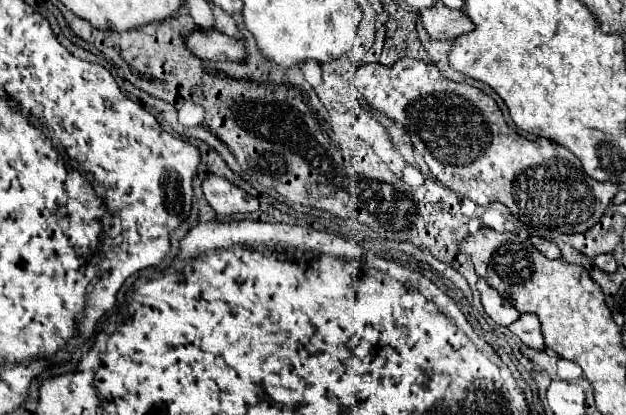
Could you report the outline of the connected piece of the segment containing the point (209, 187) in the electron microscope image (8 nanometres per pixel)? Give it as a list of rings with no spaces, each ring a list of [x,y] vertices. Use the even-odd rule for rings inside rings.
[[[207,177],[207,181],[203,181],[203,193],[219,215],[253,213],[259,209],[259,201],[255,197],[247,195],[225,177]]]

